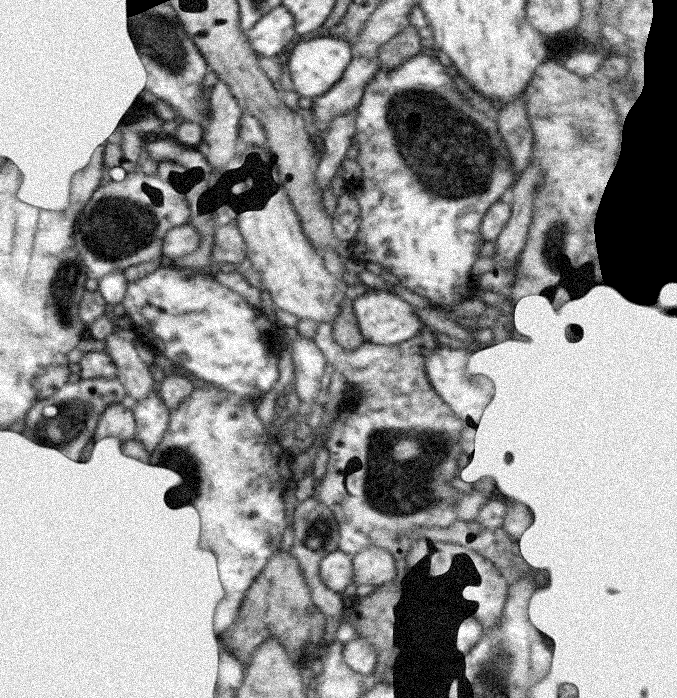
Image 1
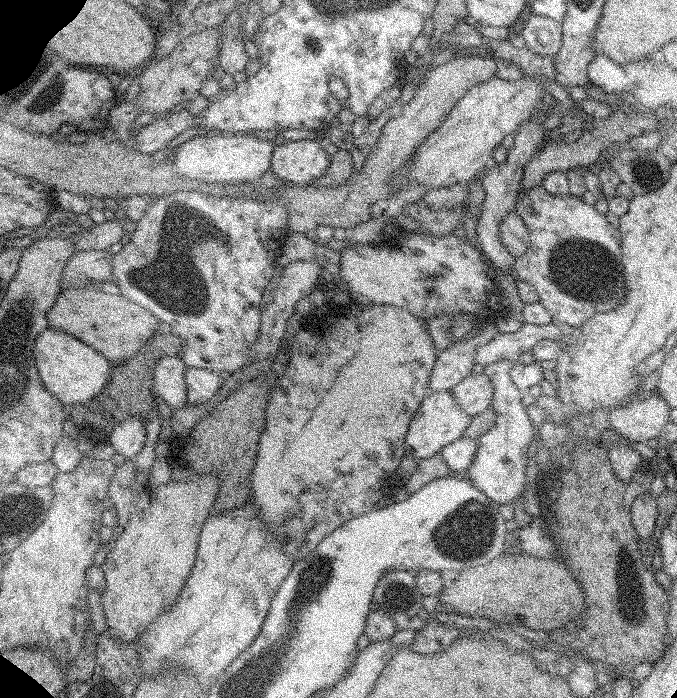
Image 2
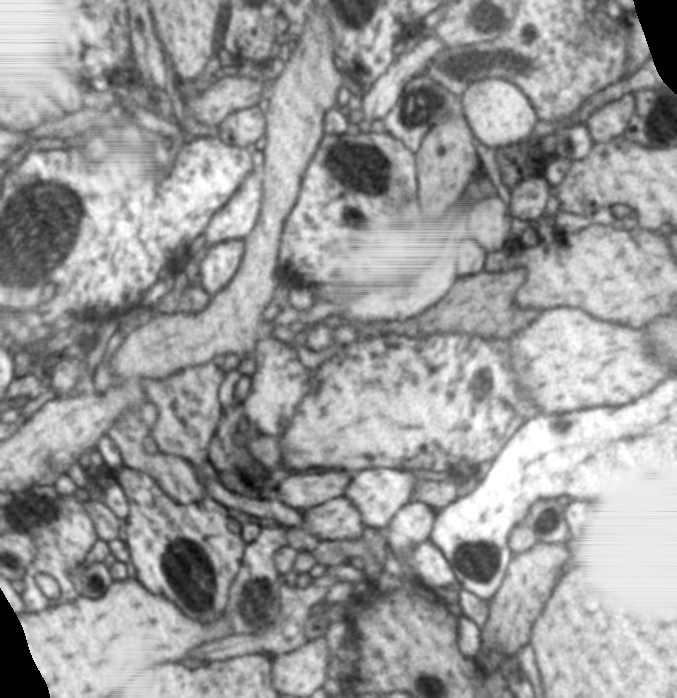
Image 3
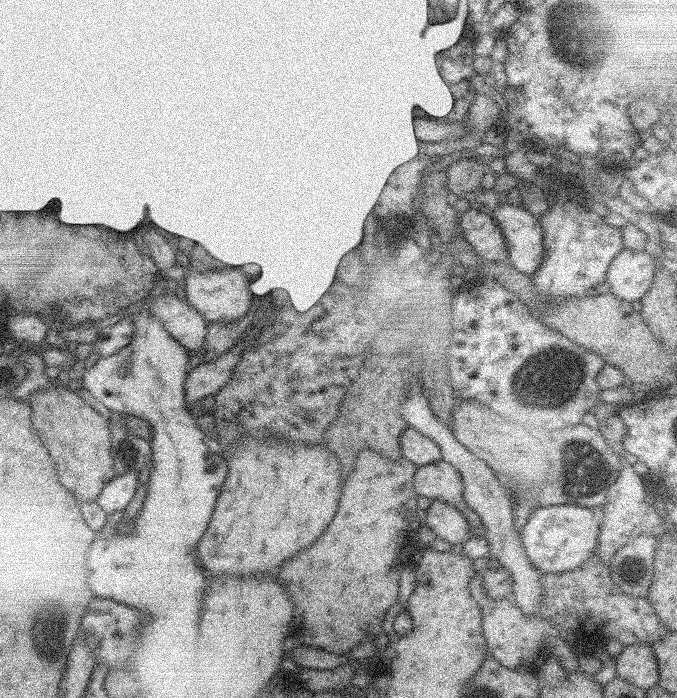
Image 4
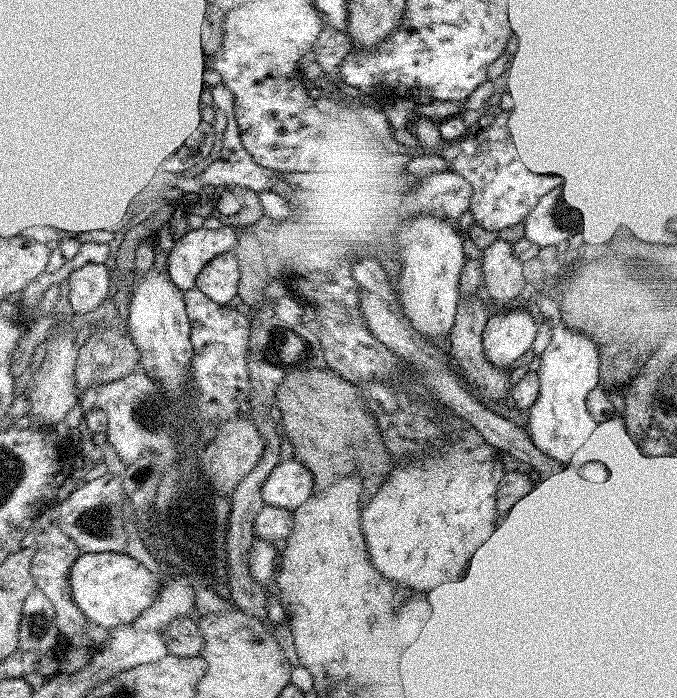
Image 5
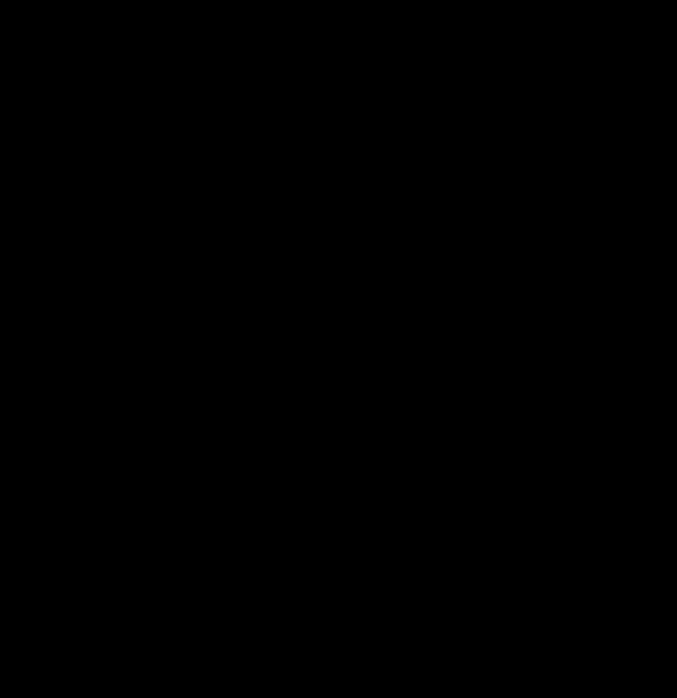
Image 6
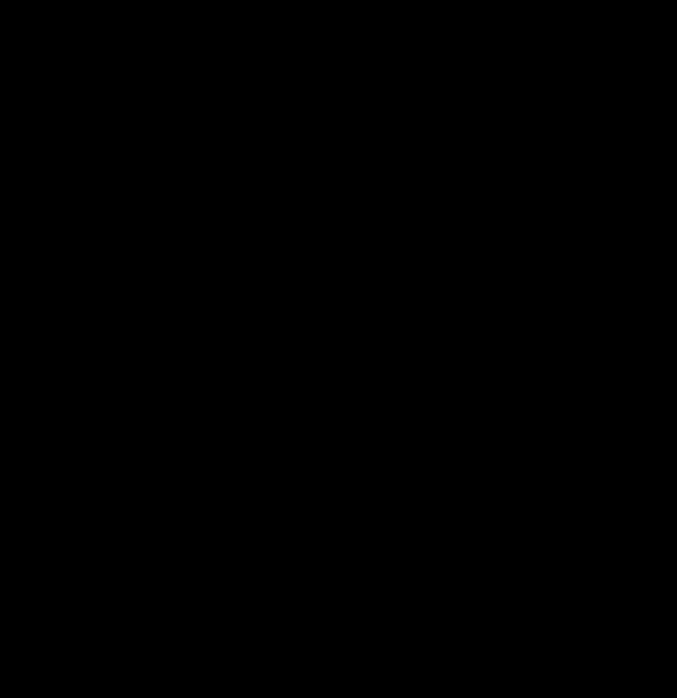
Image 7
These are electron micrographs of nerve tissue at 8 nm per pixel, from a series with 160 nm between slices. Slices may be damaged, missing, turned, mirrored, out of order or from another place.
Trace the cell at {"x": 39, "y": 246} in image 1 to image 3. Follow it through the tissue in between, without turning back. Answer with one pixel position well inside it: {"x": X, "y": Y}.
{"x": 87, "y": 651}

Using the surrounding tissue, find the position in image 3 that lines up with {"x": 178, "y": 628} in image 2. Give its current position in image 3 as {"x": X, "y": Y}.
{"x": 672, "y": 323}

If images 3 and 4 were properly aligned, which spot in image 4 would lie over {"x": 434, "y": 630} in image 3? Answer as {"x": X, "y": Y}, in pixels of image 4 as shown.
{"x": 68, "y": 310}

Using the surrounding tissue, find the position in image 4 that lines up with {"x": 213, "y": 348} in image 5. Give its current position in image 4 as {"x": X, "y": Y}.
{"x": 487, "y": 319}

